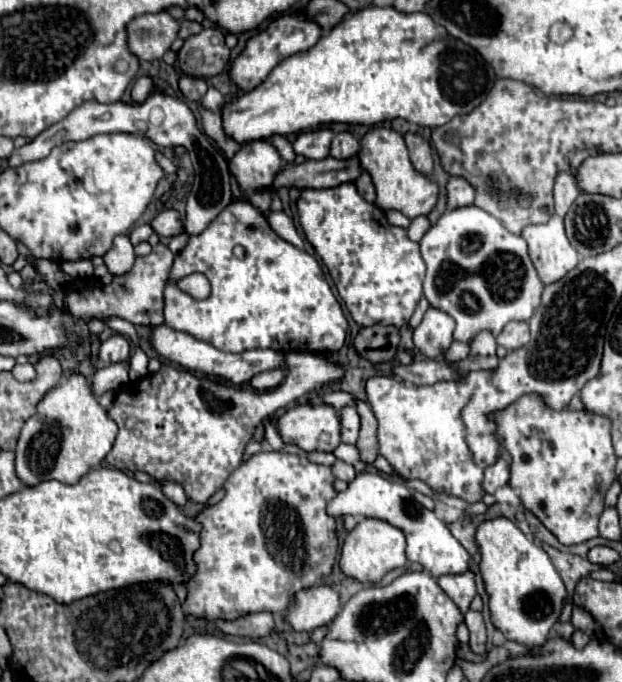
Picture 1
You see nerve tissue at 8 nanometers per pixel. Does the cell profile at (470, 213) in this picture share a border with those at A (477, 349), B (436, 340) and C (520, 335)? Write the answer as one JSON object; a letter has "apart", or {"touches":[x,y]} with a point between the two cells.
{"A":{"touches":[481,332]},"B":{"touches":[450,316]},"C":{"touches":[510,321]}}

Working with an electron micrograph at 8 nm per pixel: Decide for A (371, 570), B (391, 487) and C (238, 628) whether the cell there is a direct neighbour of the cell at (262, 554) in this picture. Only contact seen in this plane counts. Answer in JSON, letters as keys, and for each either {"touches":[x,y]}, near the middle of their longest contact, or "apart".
{"A":{"touches":[338,551]},"B":{"touches":[326,509]},"C":{"touches":[241,615]}}

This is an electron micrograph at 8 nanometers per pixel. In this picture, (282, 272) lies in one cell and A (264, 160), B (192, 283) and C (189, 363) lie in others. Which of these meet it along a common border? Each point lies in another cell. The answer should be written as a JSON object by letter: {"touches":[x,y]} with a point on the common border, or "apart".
{"A":{"touches":[256,207]},"B":{"touches":[187,292]},"C":{"touches":[217,347]}}

